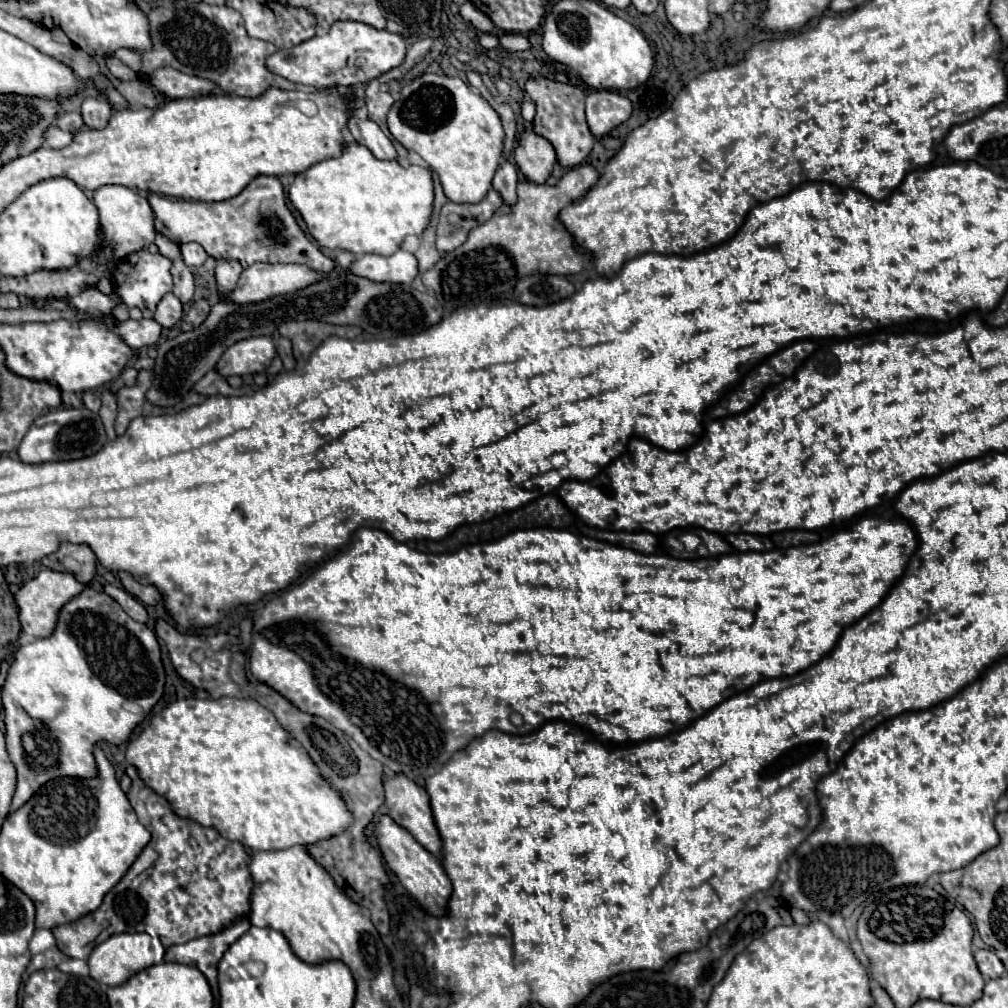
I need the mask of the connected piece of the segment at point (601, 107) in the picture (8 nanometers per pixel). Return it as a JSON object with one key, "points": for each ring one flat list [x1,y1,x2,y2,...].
{"points":[[592,91,586,97,586,121,596,139,608,135,614,127,628,121,630,113,632,103,614,91]]}

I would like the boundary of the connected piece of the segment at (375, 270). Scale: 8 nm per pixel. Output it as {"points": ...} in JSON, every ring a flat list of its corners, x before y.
{"points":[[398,249,390,257,382,255,364,255,352,263,350,271,374,279,376,283,412,283,418,275,418,261,412,253]]}

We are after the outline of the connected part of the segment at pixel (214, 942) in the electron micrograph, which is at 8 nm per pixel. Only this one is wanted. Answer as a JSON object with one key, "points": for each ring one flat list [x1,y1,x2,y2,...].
{"points":[[240,917,228,929,222,929,220,933,198,937,198,939,192,939,188,943,182,943,182,945,172,945,166,951,164,959,166,961,174,961,174,963,186,963,186,965,198,967,204,973,204,977,208,979,208,983,216,989,216,983,218,983,218,979,216,979,218,961,222,959,224,951,238,937,242,937,248,929,250,929,248,917]]}

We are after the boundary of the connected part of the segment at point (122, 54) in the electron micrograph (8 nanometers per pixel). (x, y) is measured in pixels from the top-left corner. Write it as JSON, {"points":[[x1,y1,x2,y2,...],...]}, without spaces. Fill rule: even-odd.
{"points":[[118,49,112,53,112,57,120,59,122,63,126,63,128,67,132,67,136,73,138,73,138,53,132,51,132,49]]}

